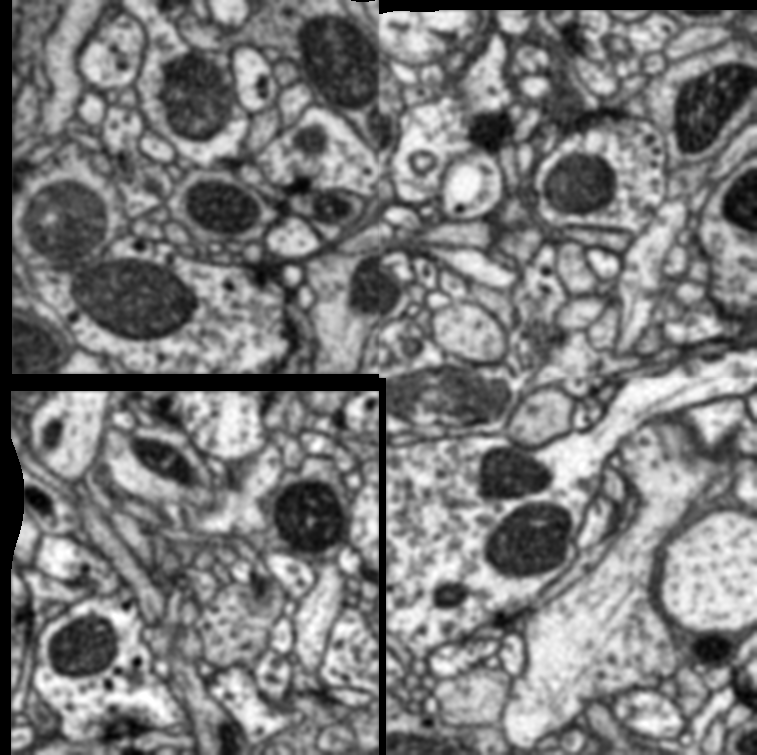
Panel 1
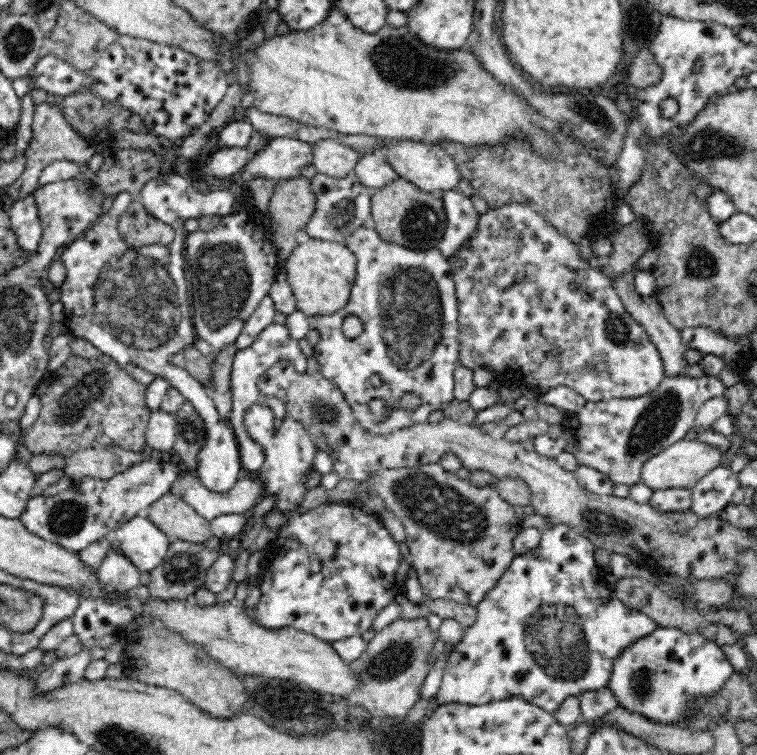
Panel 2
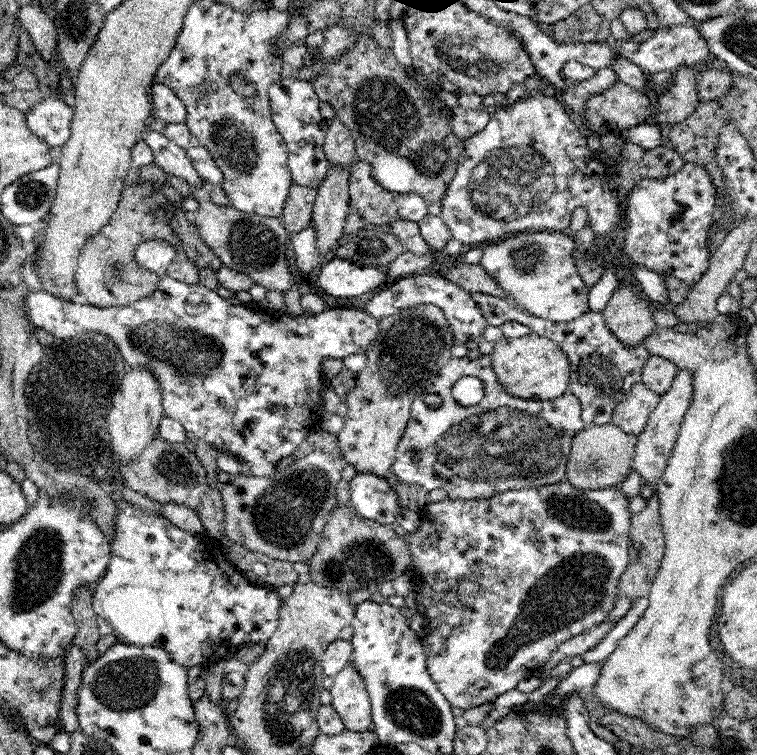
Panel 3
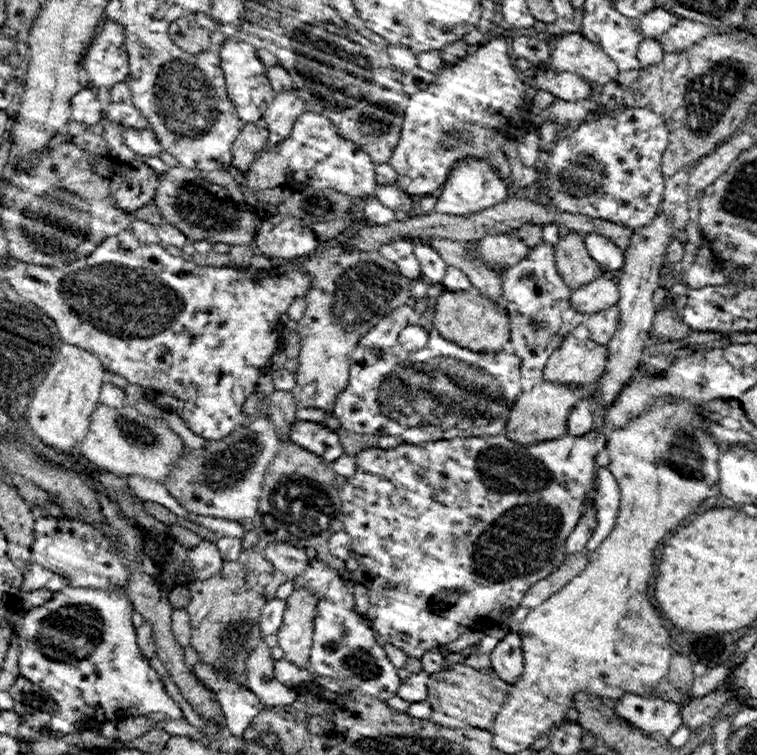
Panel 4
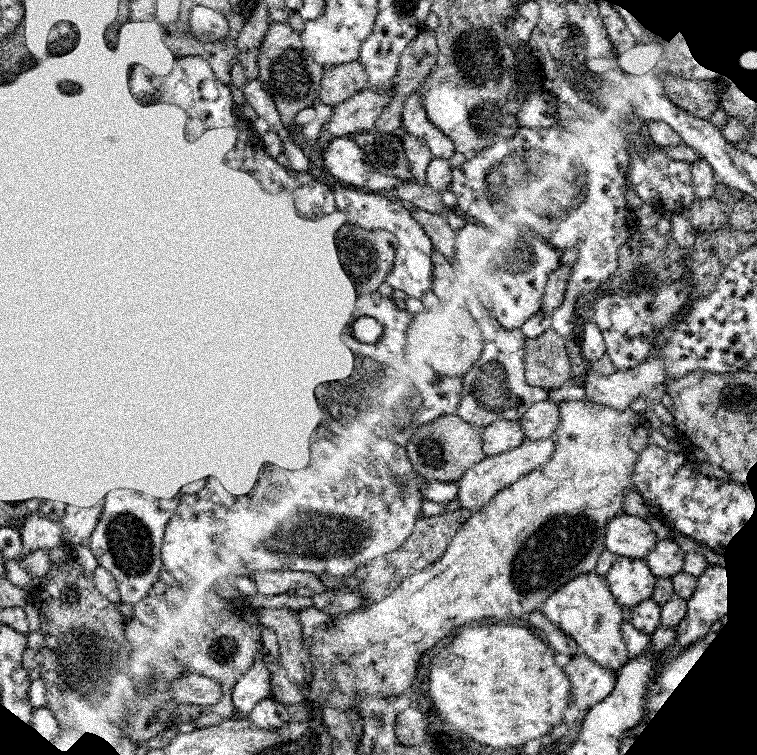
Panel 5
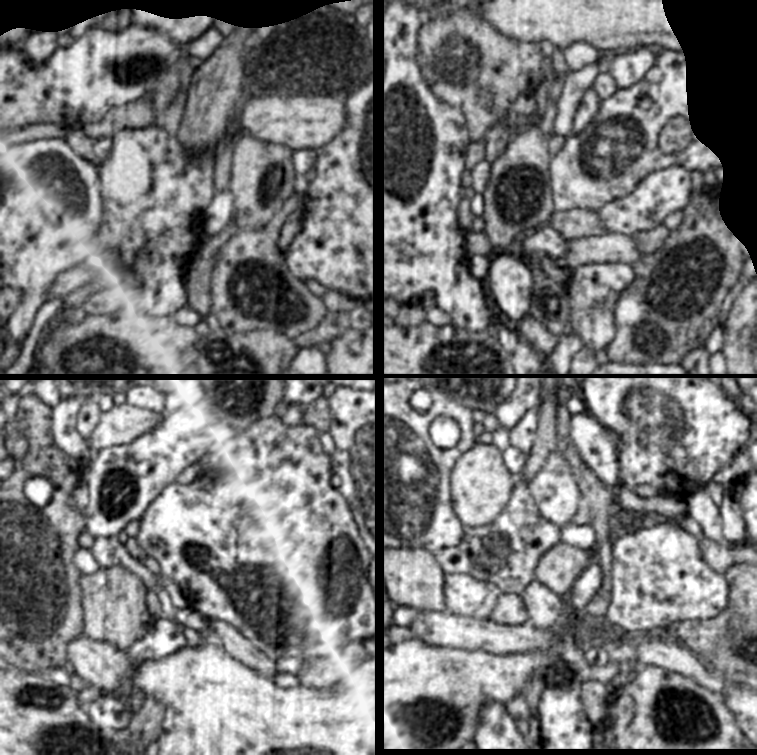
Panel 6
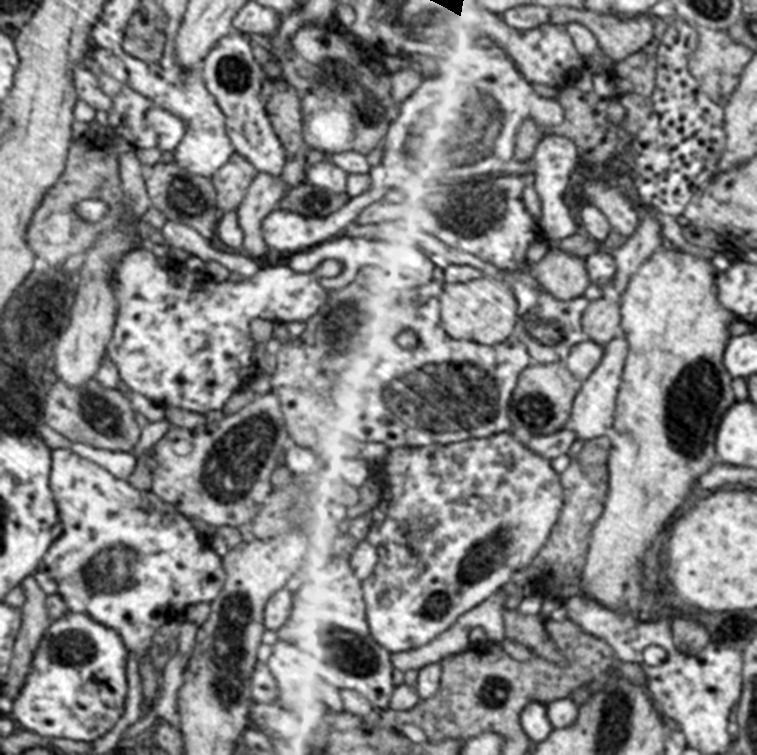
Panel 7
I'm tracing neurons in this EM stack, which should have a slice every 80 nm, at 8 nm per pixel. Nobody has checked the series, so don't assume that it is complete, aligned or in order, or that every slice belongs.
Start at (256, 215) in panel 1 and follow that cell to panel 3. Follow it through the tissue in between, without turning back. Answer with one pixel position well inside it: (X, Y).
(257, 245)

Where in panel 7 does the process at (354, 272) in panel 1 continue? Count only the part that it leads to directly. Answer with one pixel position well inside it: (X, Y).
(356, 316)

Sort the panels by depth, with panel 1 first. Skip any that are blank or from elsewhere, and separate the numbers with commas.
1, 4, 6, 3, 5, 7, 2

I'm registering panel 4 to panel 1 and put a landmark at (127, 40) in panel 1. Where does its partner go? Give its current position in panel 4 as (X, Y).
(118, 42)

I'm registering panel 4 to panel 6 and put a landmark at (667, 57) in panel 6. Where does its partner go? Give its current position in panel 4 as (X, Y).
(111, 20)

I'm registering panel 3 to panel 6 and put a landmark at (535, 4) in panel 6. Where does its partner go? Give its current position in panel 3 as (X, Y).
(79, 182)

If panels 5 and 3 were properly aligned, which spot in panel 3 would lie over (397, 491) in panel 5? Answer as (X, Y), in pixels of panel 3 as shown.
(588, 518)

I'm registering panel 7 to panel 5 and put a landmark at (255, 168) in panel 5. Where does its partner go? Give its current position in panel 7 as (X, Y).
(218, 296)

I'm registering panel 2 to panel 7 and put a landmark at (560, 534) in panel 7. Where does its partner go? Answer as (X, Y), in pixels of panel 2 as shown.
(545, 200)

